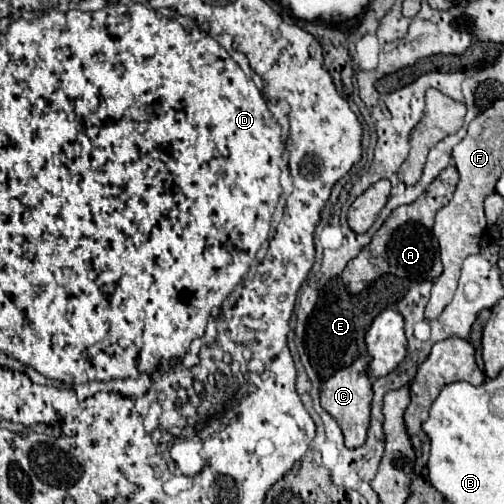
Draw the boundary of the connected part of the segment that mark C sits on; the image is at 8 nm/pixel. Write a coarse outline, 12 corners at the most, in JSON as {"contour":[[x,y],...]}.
{"contour":[[370,355],[322,385],[322,407],[346,447],[360,447],[370,425]]}

